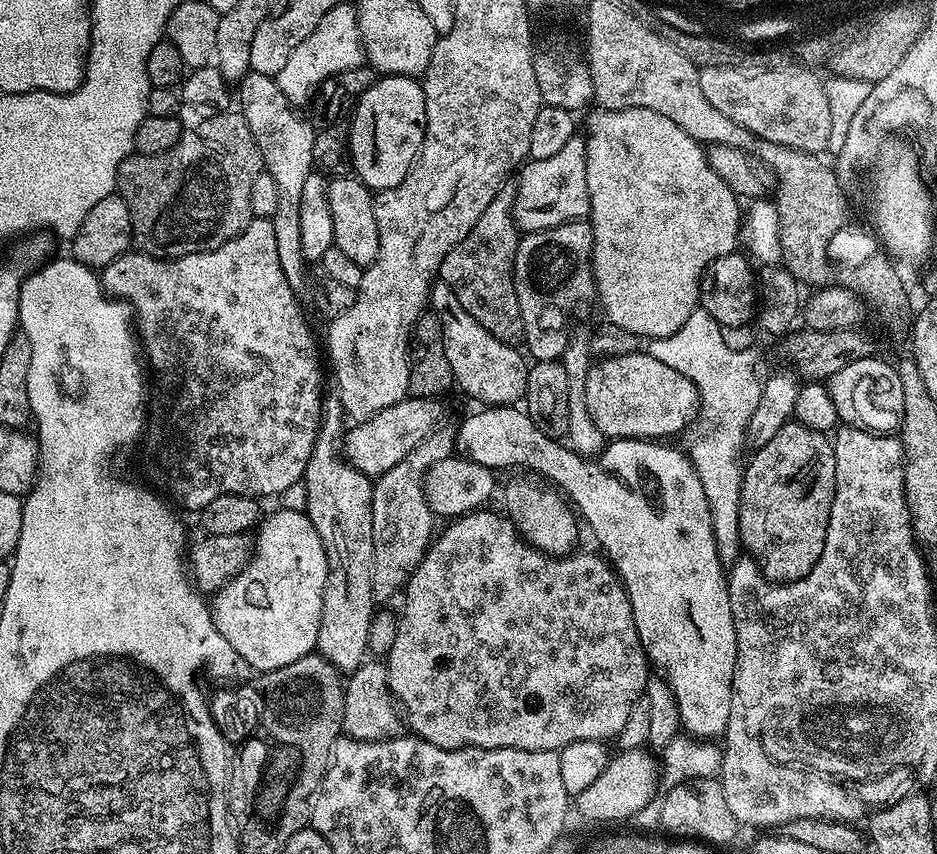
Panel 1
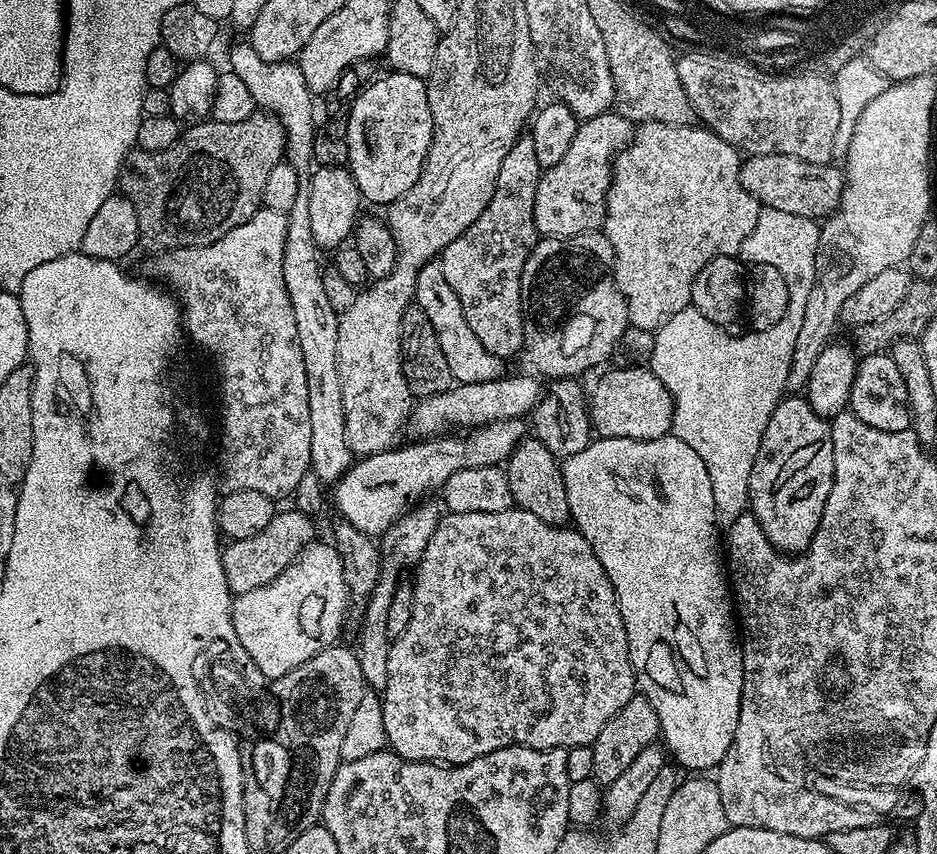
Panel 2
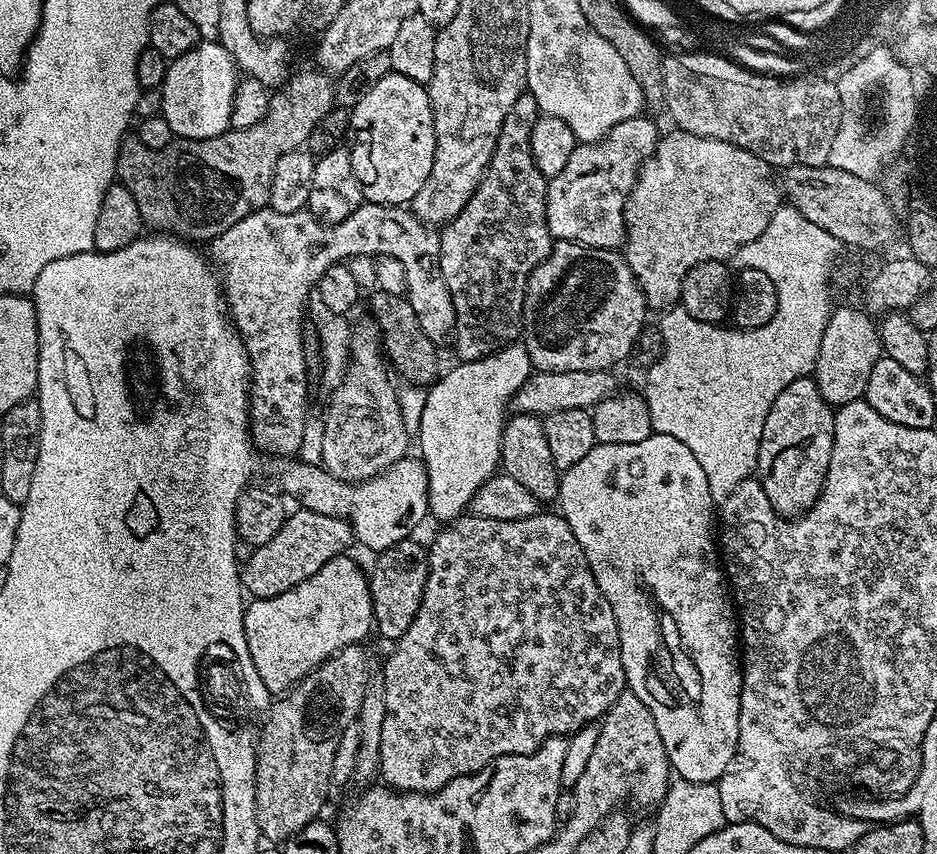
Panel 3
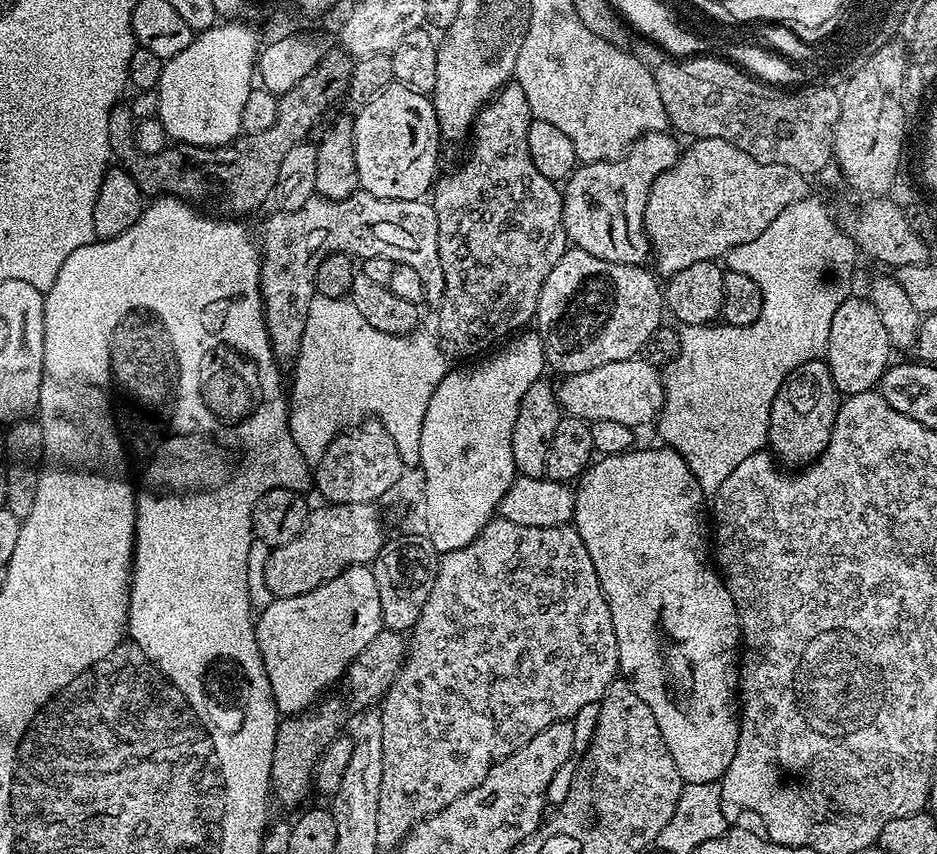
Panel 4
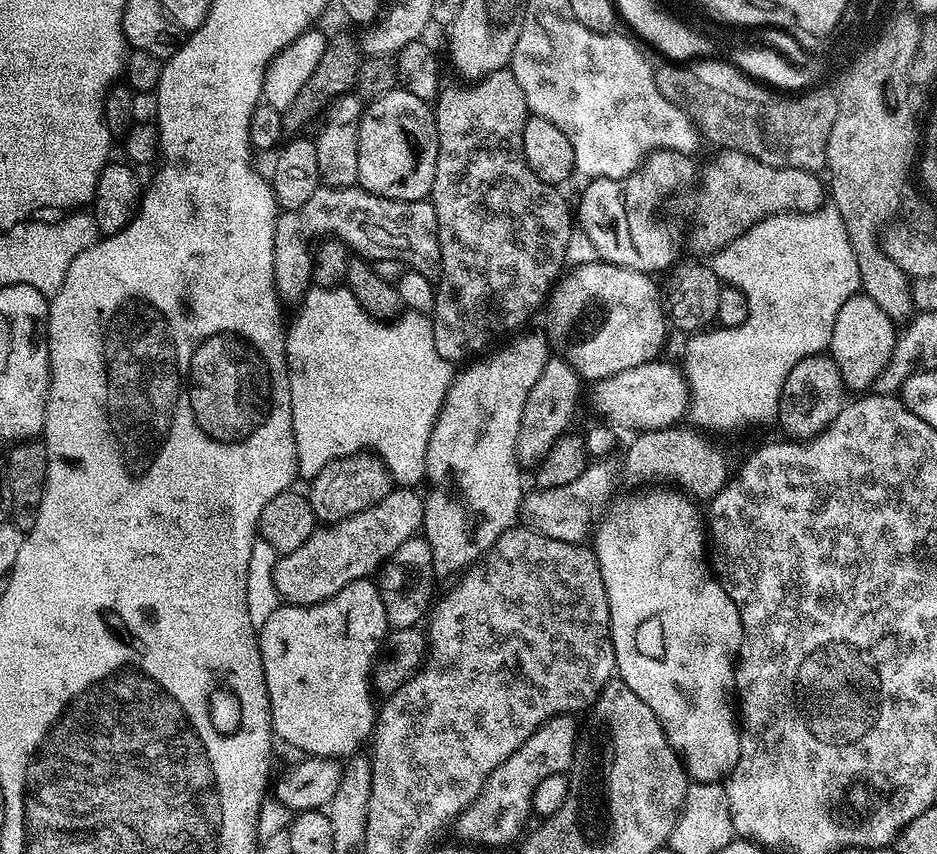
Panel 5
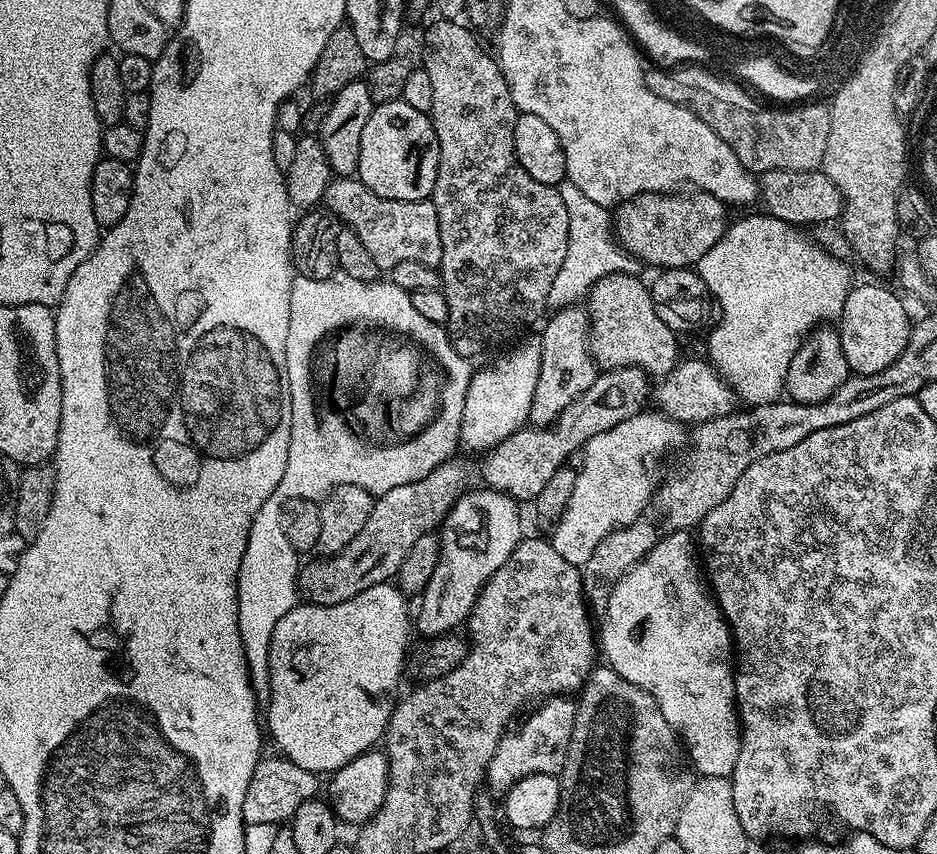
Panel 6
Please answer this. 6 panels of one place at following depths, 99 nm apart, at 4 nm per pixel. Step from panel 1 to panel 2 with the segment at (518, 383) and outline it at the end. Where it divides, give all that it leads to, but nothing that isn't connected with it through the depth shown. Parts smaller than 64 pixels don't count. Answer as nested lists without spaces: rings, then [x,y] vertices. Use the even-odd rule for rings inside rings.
[[[434,259],[422,270],[416,279],[415,303],[424,309],[426,318],[430,318],[430,326],[434,326],[434,334],[438,334],[438,346],[442,346],[442,355],[450,366],[450,374],[456,384],[477,384],[498,380],[505,375],[505,361],[501,357],[490,354],[482,342],[470,330],[466,323],[466,314],[462,314],[462,302],[458,302],[458,294],[446,282],[446,274],[442,274],[439,259]]]

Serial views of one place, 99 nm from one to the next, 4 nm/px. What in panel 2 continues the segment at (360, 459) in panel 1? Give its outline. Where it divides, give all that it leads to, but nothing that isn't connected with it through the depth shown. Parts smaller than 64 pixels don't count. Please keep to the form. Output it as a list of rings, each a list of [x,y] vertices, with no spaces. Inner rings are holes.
[[[505,374],[498,380],[456,384],[442,394],[423,397],[417,403],[420,405],[411,409],[406,421],[407,431],[412,431],[416,438],[436,438],[449,430],[456,430],[450,428],[471,430],[495,420],[519,420],[527,417],[542,399],[542,387],[539,384],[541,381],[535,375],[532,376]]]

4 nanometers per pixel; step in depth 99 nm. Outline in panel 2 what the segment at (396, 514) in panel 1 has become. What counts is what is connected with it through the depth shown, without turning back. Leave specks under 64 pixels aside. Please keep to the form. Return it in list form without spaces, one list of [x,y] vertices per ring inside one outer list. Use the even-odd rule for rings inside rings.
[[[420,502],[409,507],[404,515],[399,516],[384,532],[378,544],[382,553],[380,557],[380,580],[363,605],[363,608],[365,608],[364,621],[360,624],[360,648],[355,649],[358,662],[362,666],[365,685],[376,694],[383,693],[386,686],[386,658],[388,657],[388,645],[390,643],[386,621],[390,615],[390,602],[394,602],[396,588],[402,582],[403,576],[400,575],[408,567],[411,569],[413,566],[419,565],[422,554],[426,550],[426,542],[430,542],[430,534],[434,534],[442,515],[442,508],[439,503],[436,503],[437,505],[424,503],[428,502]]]

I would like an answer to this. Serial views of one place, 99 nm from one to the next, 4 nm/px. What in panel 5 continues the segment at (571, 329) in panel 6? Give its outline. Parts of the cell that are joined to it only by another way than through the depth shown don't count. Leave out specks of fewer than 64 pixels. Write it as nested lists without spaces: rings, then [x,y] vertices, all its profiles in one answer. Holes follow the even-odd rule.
[[[549,358],[538,382],[526,394],[526,406],[522,406],[522,422],[518,426],[516,459],[521,465],[532,466],[544,459],[554,442],[569,431],[568,423],[576,412],[580,400],[582,381],[575,368],[564,358]]]

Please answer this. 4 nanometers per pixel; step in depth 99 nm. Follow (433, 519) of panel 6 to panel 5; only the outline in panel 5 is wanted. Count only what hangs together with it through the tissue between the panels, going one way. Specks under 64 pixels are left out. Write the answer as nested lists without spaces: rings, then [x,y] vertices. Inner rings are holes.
[[[412,486],[393,487],[386,494],[386,498],[382,498],[374,506],[340,520],[335,526],[317,527],[316,532],[310,534],[310,538],[306,538],[302,546],[298,546],[298,550],[283,553],[274,566],[274,586],[281,601],[286,604],[321,604],[323,600],[330,599],[346,586],[350,586],[350,582],[375,577],[390,558],[390,554],[394,554],[394,550],[402,546],[402,542],[417,535],[424,527],[424,496],[416,491]]]

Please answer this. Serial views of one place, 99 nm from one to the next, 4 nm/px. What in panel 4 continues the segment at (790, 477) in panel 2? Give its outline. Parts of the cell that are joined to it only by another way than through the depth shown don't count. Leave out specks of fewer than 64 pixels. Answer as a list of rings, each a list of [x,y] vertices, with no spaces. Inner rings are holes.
[[[827,359],[811,360],[798,366],[788,375],[786,382],[782,382],[770,406],[768,444],[771,451],[781,461],[784,459],[788,466],[811,464],[824,453],[830,442],[841,403],[842,397],[834,386],[834,378],[830,378]]]

